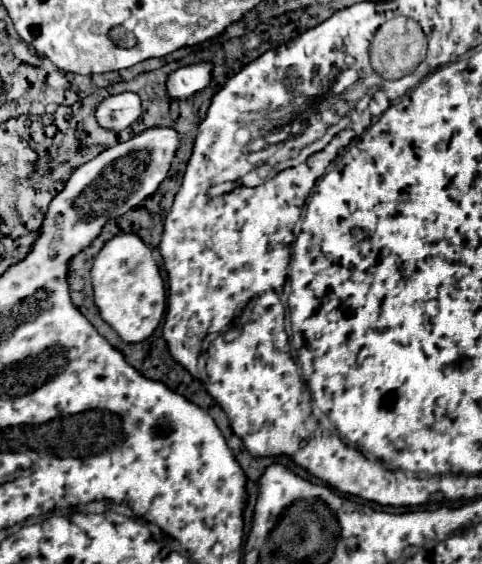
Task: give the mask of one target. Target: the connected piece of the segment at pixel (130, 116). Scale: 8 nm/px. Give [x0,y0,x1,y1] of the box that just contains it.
[96,92,141,130]

